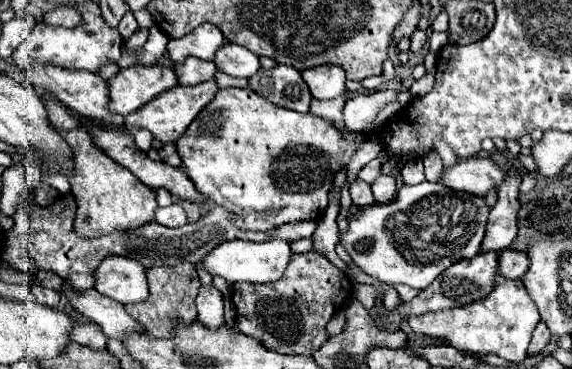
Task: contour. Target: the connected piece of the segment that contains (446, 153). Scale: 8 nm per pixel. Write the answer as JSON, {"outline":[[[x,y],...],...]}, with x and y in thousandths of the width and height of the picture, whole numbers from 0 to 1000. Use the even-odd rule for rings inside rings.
{"outline":[[[769,371],[759,382],[760,407],[774,436],[776,458],[787,458],[794,442],[799,442],[799,425],[794,420],[790,404]]]}

